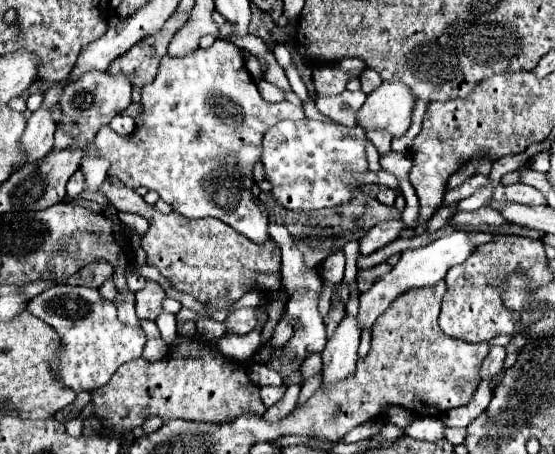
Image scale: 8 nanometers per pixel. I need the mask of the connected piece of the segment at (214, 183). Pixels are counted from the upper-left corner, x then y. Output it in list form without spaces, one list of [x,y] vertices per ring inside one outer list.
[[[216,39],[212,47],[198,49],[188,57],[166,55],[160,63],[156,79],[142,87],[140,101],[144,105],[140,113],[142,125],[136,127],[132,135],[120,137],[108,125],[104,125],[96,135],[96,155],[106,155],[106,159],[110,159],[110,175],[118,175],[126,187],[146,187],[148,191],[156,191],[160,199],[172,207],[172,211],[186,215],[188,219],[214,217],[228,223],[240,235],[258,245],[270,241],[268,213],[264,211],[264,205],[258,199],[254,201],[250,193],[250,187],[254,185],[252,167],[260,161],[262,135],[282,119],[304,119],[304,109],[290,101],[264,101],[244,65],[244,59],[240,57],[240,49],[222,39]]]

